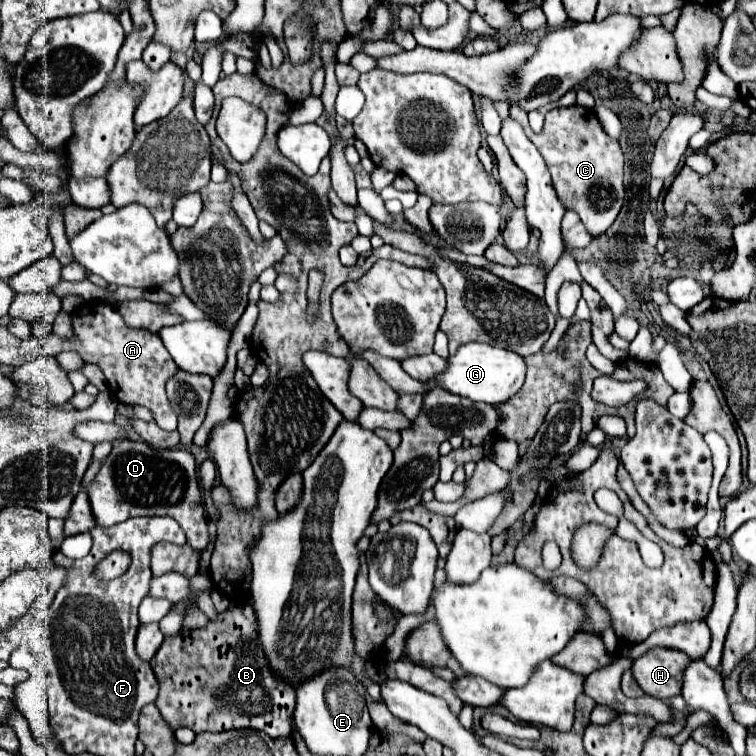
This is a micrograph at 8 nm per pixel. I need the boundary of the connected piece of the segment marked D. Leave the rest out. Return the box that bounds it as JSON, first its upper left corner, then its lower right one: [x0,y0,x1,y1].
[83,440,207,550]

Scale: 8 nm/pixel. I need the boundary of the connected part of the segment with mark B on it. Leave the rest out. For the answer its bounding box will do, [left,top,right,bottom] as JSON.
[151,602,295,738]

